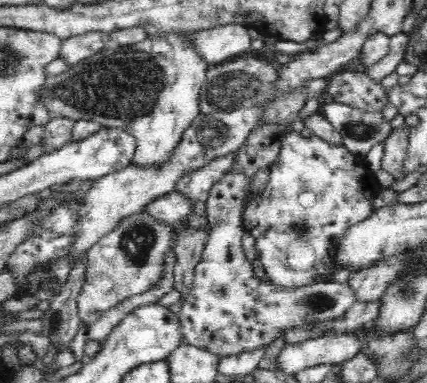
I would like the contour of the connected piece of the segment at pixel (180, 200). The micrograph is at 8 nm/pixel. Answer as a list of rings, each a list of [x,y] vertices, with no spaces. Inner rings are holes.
[[[171,191],[149,203],[146,212],[153,215],[157,222],[173,224],[188,218],[195,207],[195,199],[185,195],[183,191]]]

